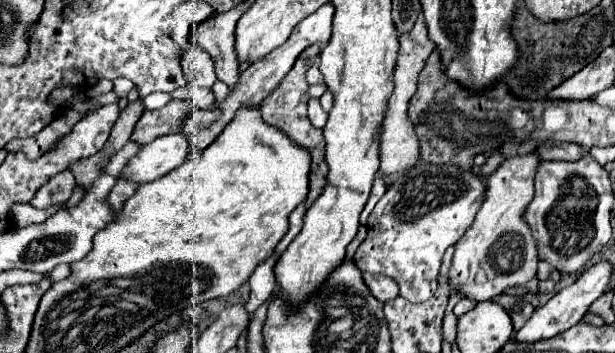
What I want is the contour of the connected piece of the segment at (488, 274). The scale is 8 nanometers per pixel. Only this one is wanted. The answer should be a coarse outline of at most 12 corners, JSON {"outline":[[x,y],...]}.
{"outline":[[537,150],[485,180],[449,282],[475,302],[537,274]]}

